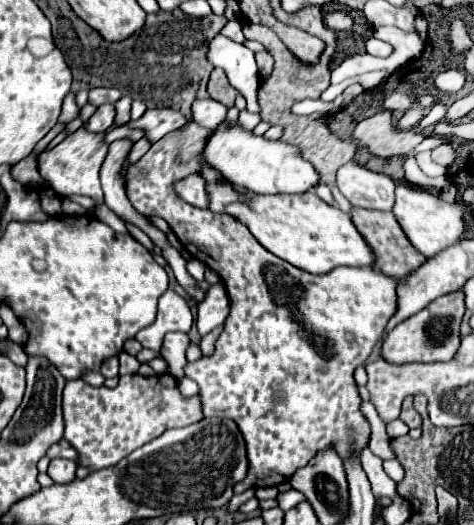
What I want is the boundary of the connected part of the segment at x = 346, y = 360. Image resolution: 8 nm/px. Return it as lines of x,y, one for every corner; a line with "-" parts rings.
190,121
184,129
180,129
180,133
170,133
170,137
166,139
160,139
158,143
154,143
148,153
136,163
136,165
130,165
128,169
128,175
126,175
126,193
128,193
128,199
130,203
134,205
134,209
140,213
140,215
160,215
166,219
166,223
170,225
170,229
174,231
174,235
180,239
180,243
184,245
184,249
192,255
192,257
198,257
202,259
210,269
214,269
220,277
222,277
222,283
228,291
228,299
230,299
230,315
228,319
224,321
224,329
216,341
216,349
214,349
214,355
212,357
202,357
200,361
196,363
188,363
184,367
184,375
192,381
198,383
200,387
200,401
202,401
202,413
204,417
228,417
232,421
236,421
244,441
246,441
246,451
248,451
248,475
234,485
234,493
244,493
246,489
250,487
272,487
272,485
280,485
280,483
286,483
288,477
292,477
292,473
300,467
306,467
310,459
314,459
318,453
326,451
326,449
334,449
340,459
348,459
348,457
360,457
362,449
368,447
368,441
370,441
370,423
368,419
364,417
364,413
360,411
360,405
362,405
362,397
358,393
358,385
354,381
354,369
358,365
364,365
366,359
370,357
372,353
372,347
378,339
382,339
384,335
384,327
390,319
390,315
396,311
396,279
394,277
388,277
388,275
382,275
378,271
372,269
372,265
364,265
364,267
336,267
332,269
330,273
324,273
324,275
312,275
312,273
304,273
302,269
296,269
292,267
290,263
278,259
276,255
268,253
254,237
252,233
234,217
230,215
218,215
218,213
212,213
210,209
198,209
198,207
192,207
188,203
182,203
176,193
172,193
172,183
176,179
182,179
184,177
184,169
196,169
200,167
200,161
204,159
202,157
202,149
204,149
204,141
206,137
210,135
210,129
202,129
200,125
196,125
194,121

